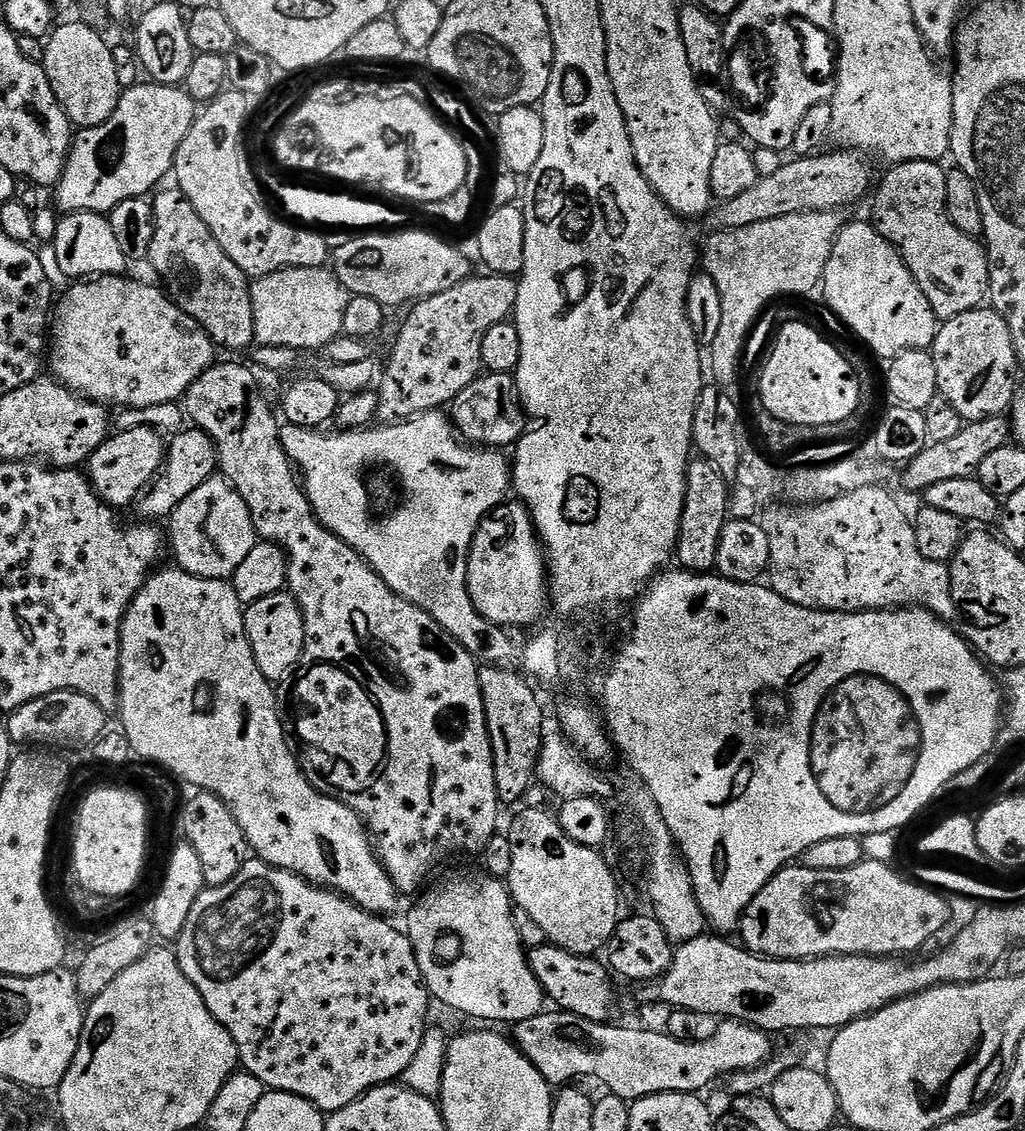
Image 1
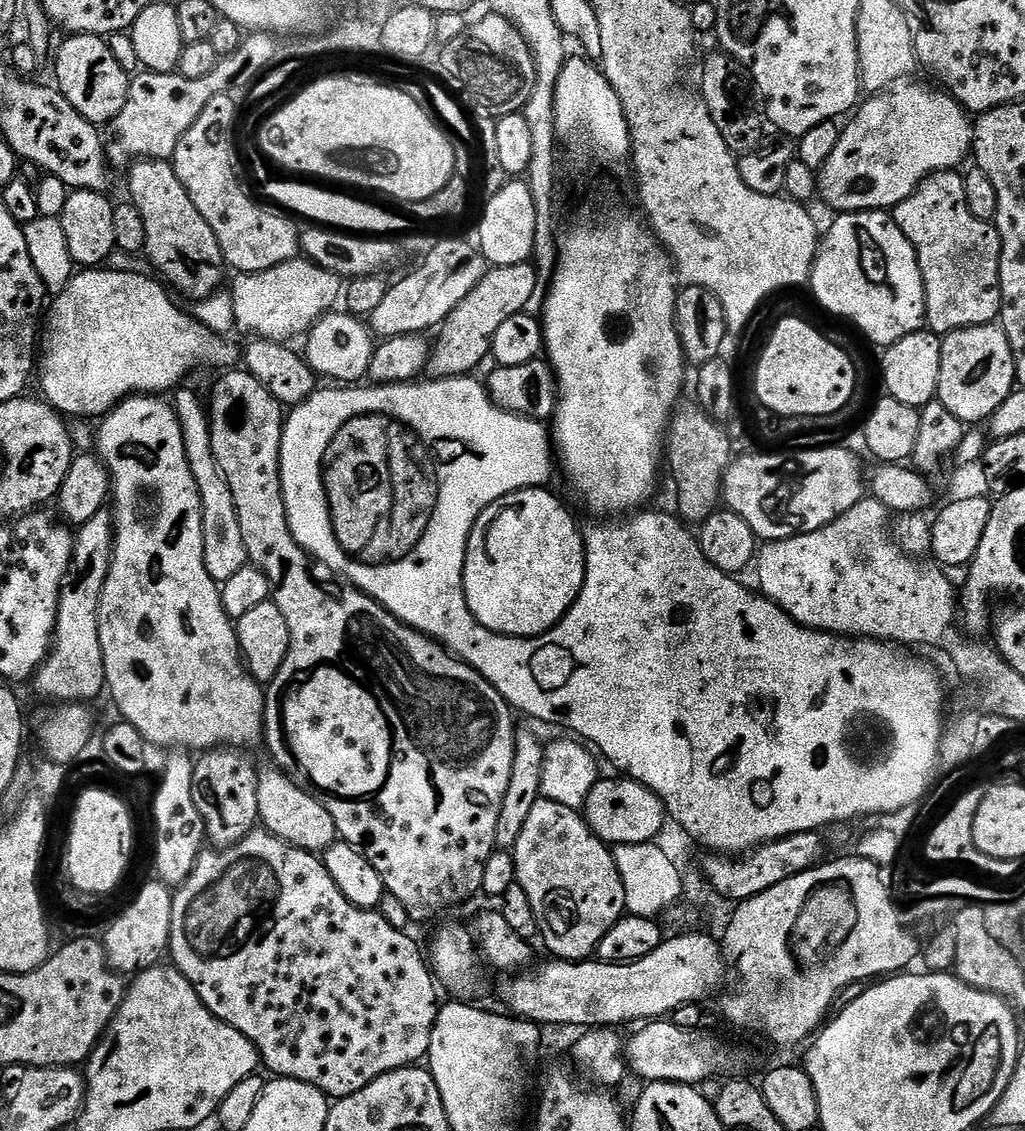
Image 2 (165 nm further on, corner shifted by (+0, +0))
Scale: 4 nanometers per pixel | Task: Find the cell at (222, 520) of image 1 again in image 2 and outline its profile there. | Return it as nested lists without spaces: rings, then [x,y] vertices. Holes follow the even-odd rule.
[[[179,387],[172,396],[172,405],[179,426],[182,427],[183,441],[186,444],[187,460],[198,484],[199,496],[203,510],[203,558],[206,570],[214,580],[223,584],[234,576],[248,562],[242,530],[239,529],[237,510],[233,495],[225,478],[220,474],[214,462],[213,448],[210,446],[208,414],[203,399],[190,388]]]

